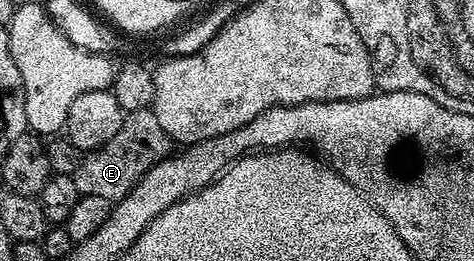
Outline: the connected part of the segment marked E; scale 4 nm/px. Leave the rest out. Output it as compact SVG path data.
M152 109L131 110L121 119L121 127L107 144L103 144L98 150L88 151L77 165L77 171L73 175L75 188L79 188L81 195L103 196L110 204L117 202L139 179L153 167L156 162L162 162L170 154L174 153L175 143L173 139L163 132L159 120L153 115Z

